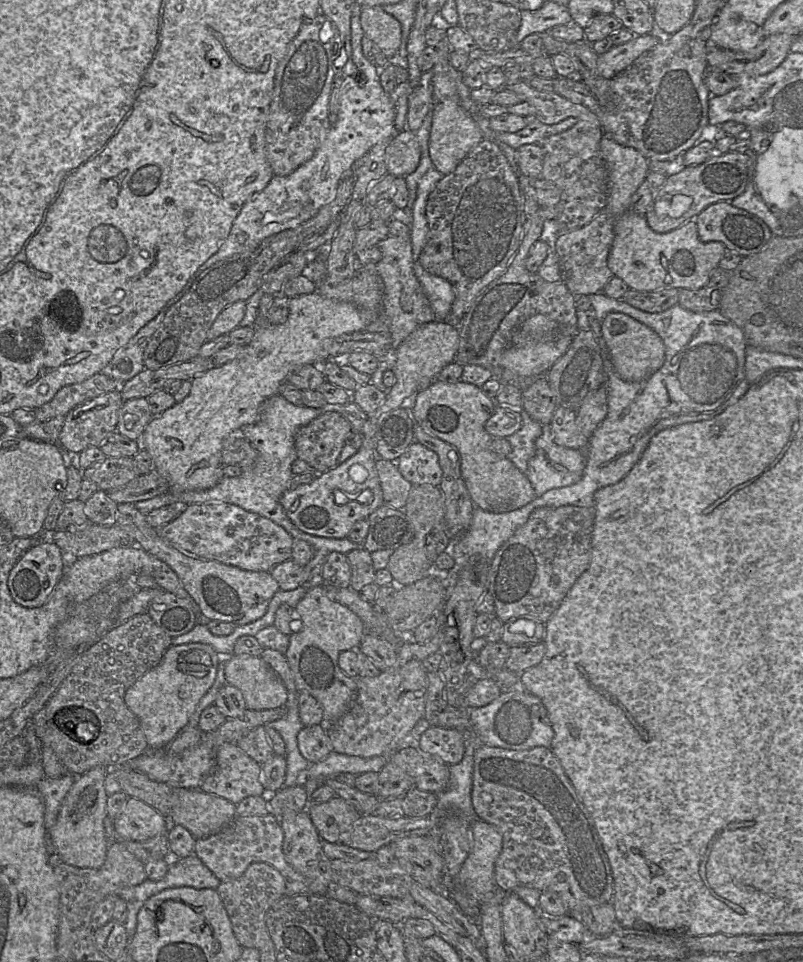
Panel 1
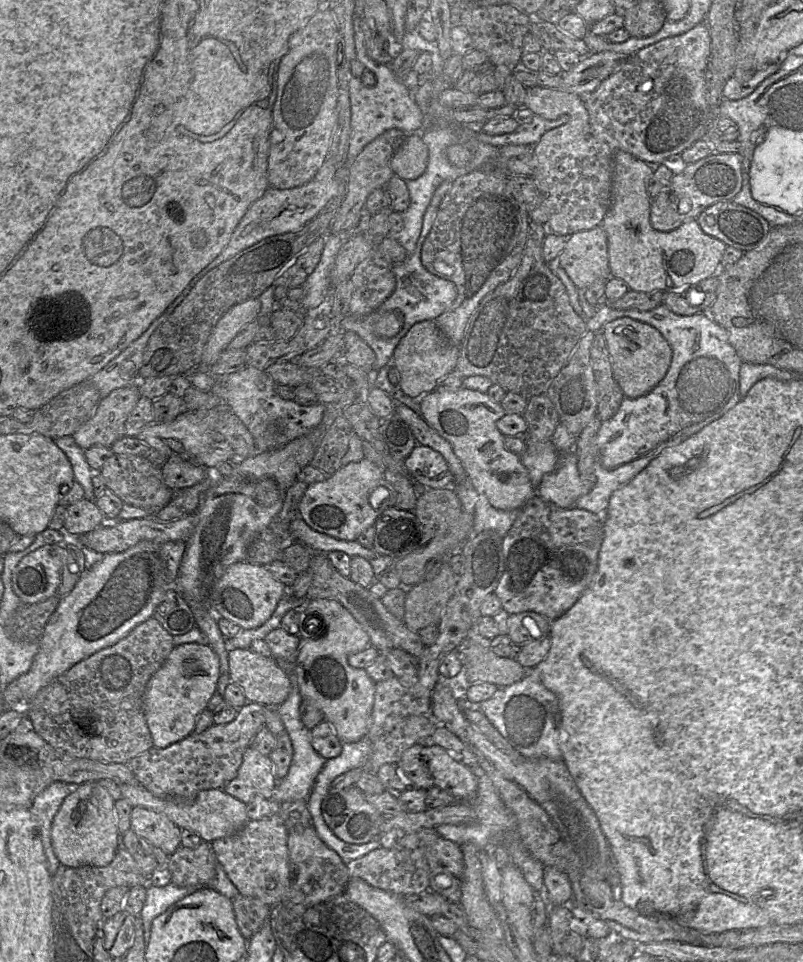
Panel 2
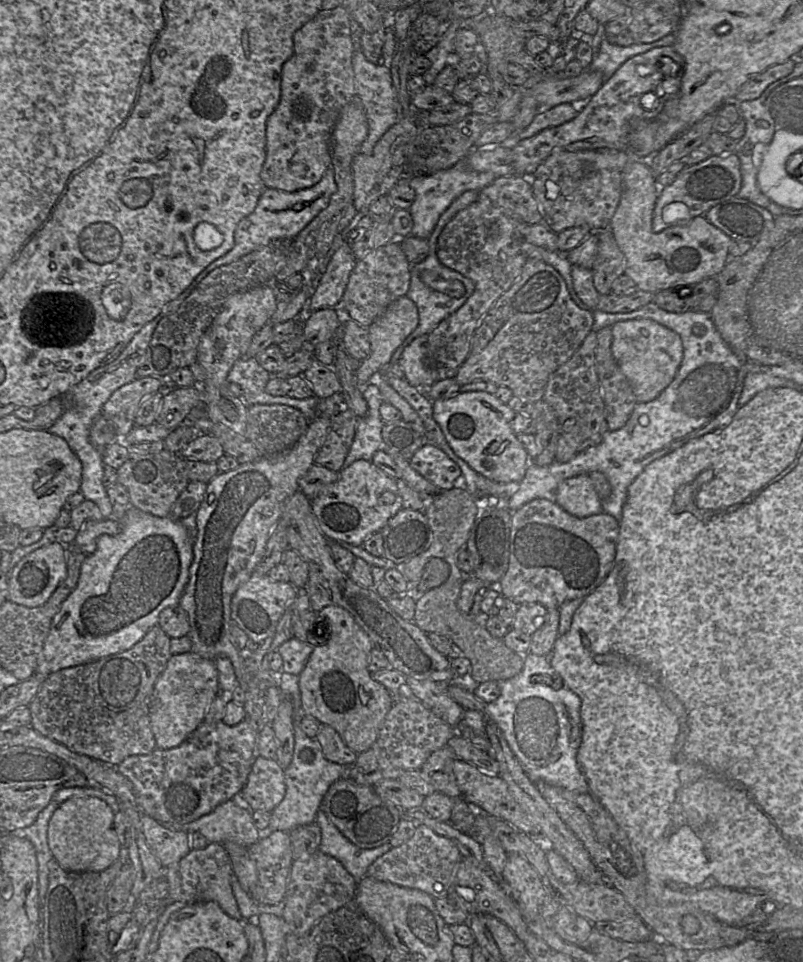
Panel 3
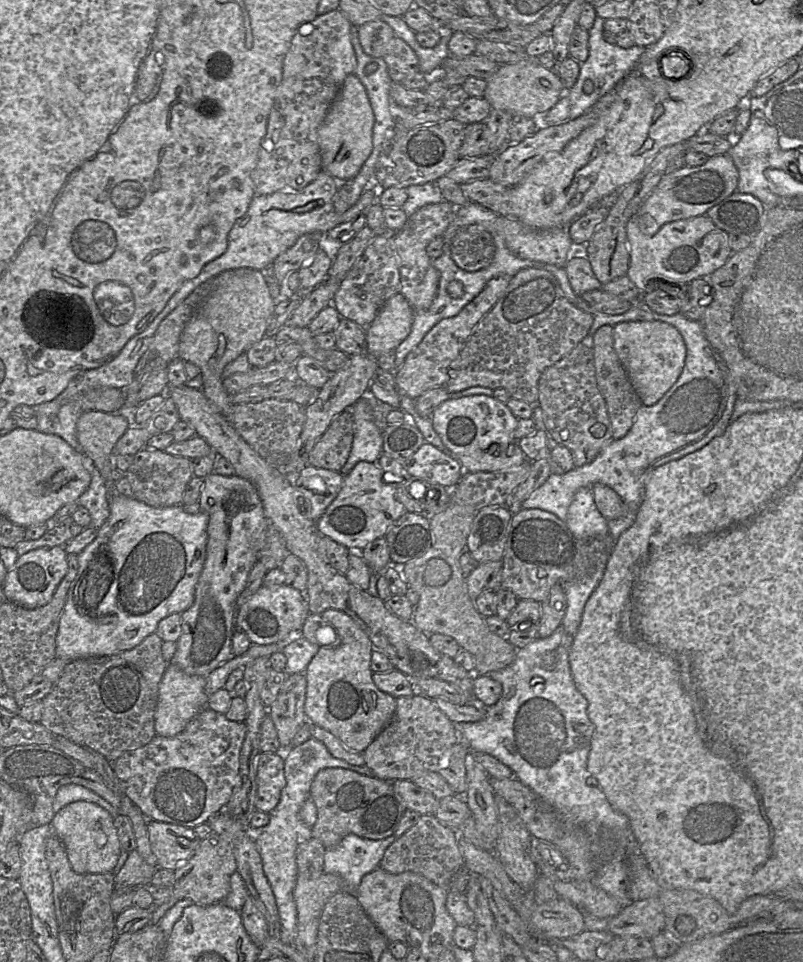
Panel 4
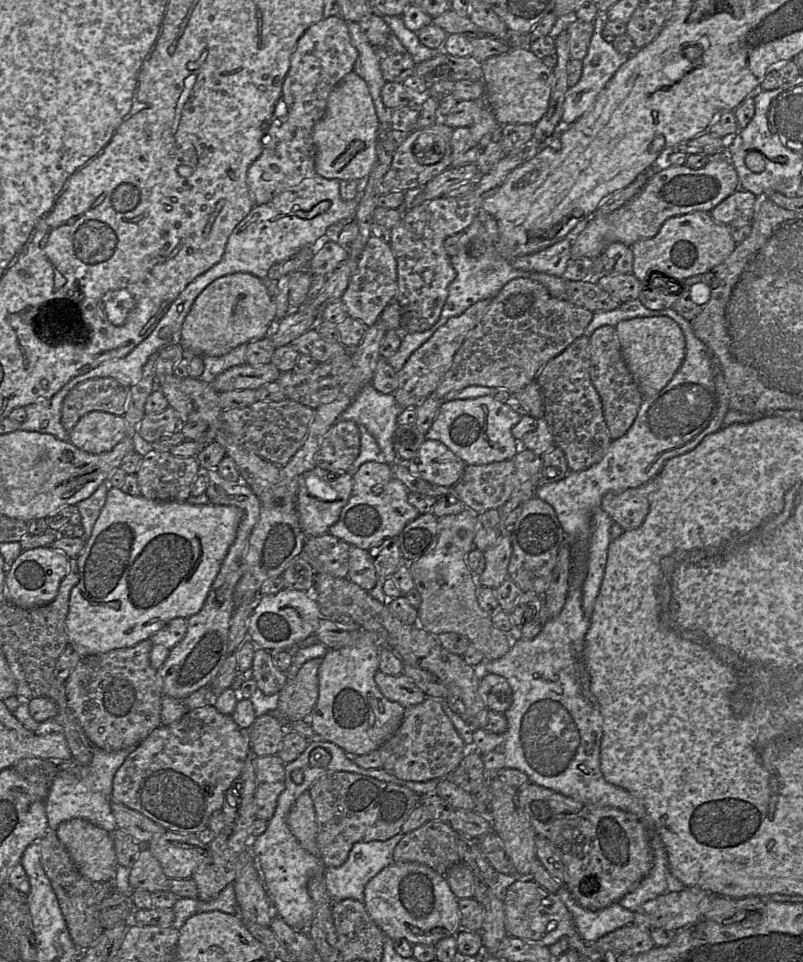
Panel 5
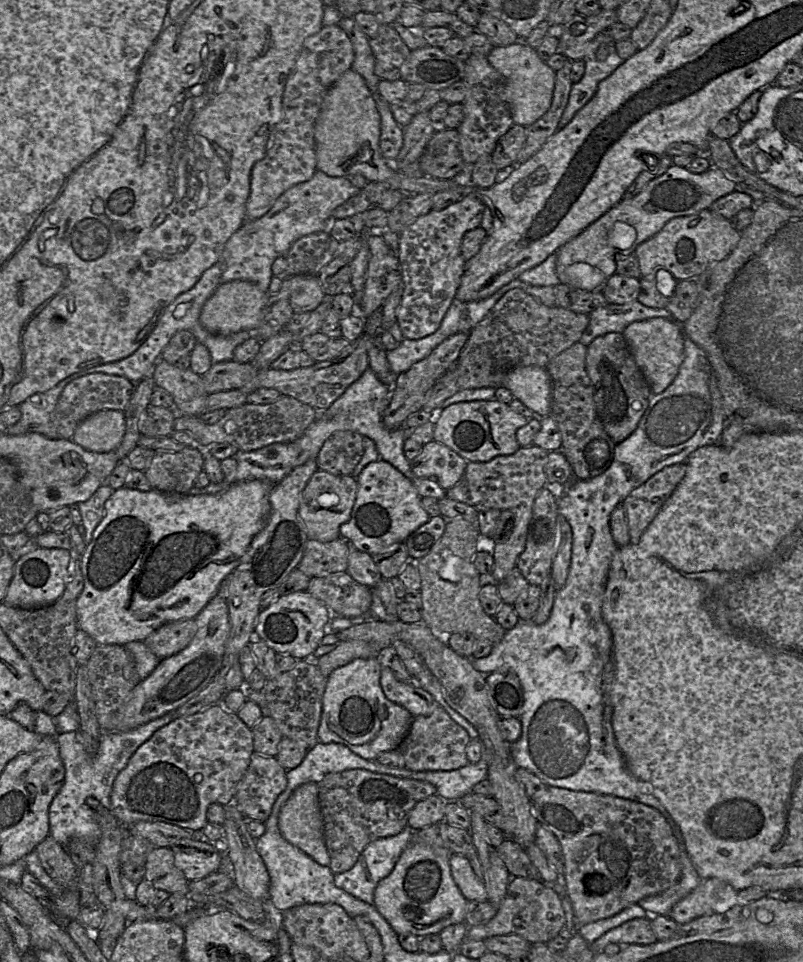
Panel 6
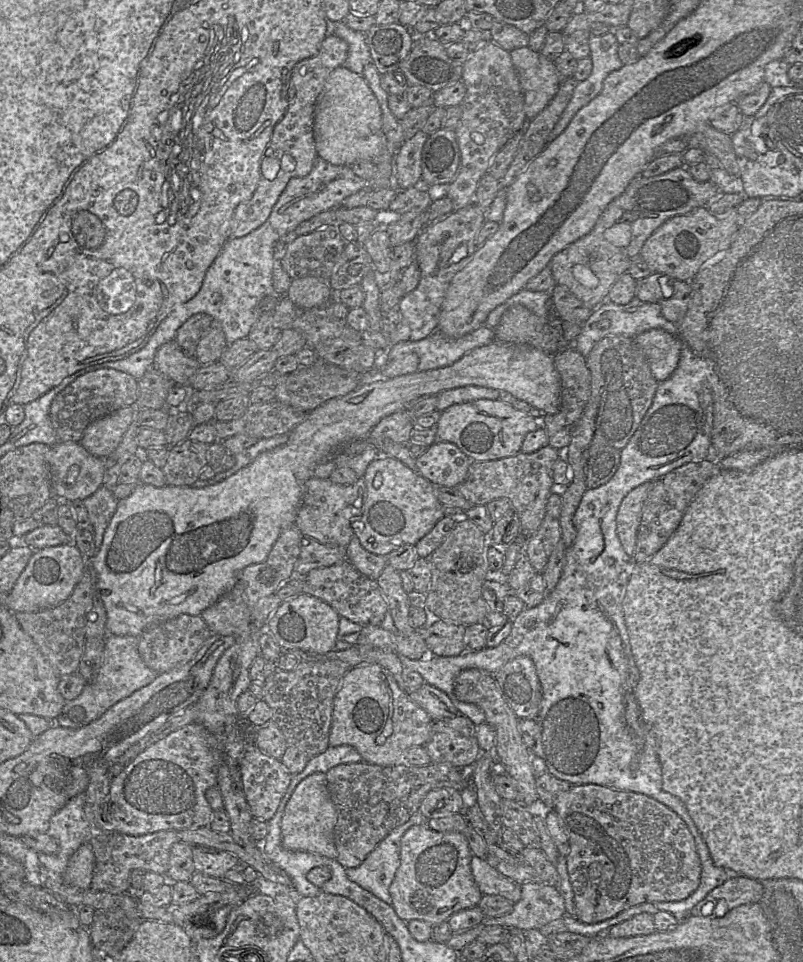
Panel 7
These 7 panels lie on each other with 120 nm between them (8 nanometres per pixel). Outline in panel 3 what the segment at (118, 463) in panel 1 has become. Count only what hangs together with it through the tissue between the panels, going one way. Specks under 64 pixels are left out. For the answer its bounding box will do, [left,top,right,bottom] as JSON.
[116,449,189,517]

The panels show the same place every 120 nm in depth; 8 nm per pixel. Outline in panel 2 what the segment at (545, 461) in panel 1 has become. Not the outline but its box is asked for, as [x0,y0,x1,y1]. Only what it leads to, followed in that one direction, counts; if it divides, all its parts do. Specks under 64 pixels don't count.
[537,451,594,508]

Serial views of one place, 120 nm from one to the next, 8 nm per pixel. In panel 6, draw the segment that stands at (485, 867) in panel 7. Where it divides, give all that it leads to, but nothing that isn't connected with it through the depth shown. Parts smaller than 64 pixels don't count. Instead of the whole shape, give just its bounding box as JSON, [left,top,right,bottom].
[450,854,487,901]

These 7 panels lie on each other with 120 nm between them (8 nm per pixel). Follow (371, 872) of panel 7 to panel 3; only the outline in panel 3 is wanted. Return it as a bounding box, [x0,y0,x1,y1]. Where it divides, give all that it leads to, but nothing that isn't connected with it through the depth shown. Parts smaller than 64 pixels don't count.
[316,810,391,881]

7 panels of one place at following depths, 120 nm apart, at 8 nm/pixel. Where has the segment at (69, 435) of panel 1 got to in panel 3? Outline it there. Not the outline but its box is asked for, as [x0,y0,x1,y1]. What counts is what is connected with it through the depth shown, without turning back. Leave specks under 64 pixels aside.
[101,377,164,441]

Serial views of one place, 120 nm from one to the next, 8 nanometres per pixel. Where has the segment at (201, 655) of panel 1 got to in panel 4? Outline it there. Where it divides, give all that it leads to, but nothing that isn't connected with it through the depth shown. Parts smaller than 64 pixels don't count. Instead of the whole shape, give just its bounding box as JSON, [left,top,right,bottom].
[154,663,208,737]

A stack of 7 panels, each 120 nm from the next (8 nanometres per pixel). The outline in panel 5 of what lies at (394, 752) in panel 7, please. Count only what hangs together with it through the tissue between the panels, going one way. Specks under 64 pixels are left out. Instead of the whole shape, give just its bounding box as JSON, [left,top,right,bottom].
[311,643,405,755]

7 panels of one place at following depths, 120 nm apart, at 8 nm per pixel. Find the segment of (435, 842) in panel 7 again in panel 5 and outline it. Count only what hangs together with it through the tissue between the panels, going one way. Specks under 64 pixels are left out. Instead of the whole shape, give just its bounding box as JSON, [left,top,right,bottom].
[363,862,461,945]

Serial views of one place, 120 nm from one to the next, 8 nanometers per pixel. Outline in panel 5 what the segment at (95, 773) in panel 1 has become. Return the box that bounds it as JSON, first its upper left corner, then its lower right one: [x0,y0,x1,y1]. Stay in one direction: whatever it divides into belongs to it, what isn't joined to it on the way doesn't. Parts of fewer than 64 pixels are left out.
[55,818,118,881]

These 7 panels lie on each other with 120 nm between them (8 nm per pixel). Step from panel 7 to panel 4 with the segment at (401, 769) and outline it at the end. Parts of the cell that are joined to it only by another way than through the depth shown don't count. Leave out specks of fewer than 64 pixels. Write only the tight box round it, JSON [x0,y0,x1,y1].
[310,768,406,849]

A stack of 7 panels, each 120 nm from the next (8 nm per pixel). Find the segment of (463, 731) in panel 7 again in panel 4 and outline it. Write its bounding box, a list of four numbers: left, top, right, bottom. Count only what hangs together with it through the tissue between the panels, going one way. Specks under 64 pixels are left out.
[363,692,462,781]

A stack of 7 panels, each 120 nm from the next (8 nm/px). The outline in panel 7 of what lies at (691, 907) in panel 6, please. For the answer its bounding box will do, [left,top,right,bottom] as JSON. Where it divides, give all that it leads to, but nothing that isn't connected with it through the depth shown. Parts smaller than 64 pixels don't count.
[692,876,764,917]

